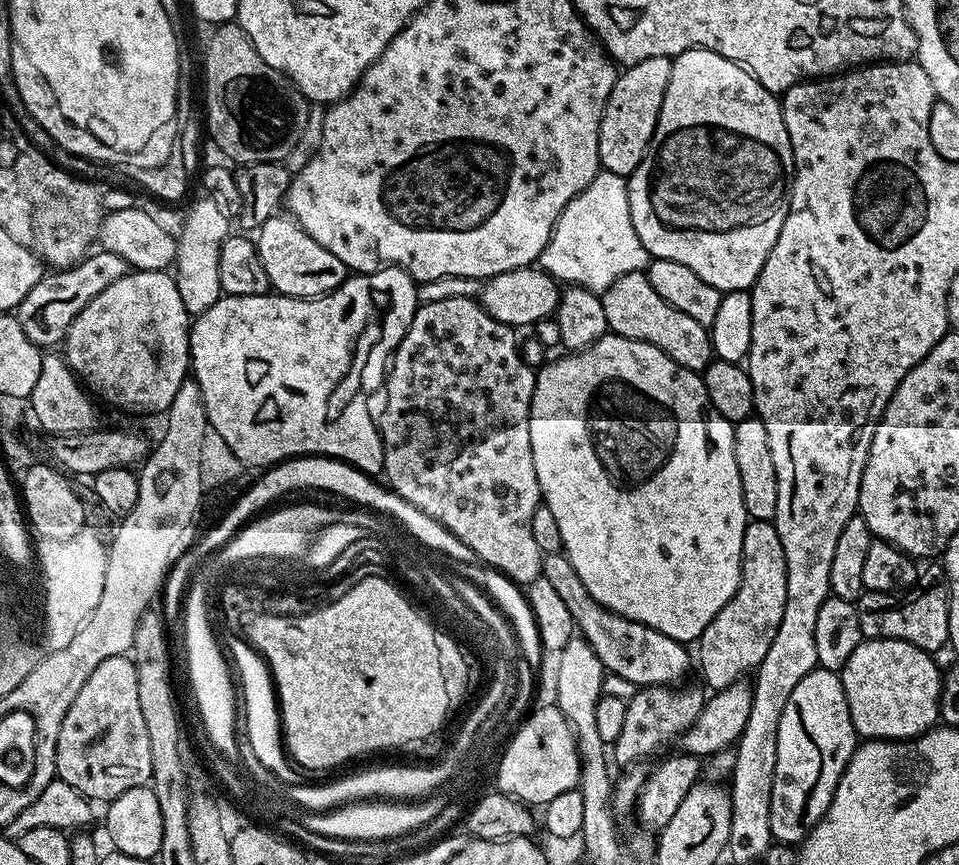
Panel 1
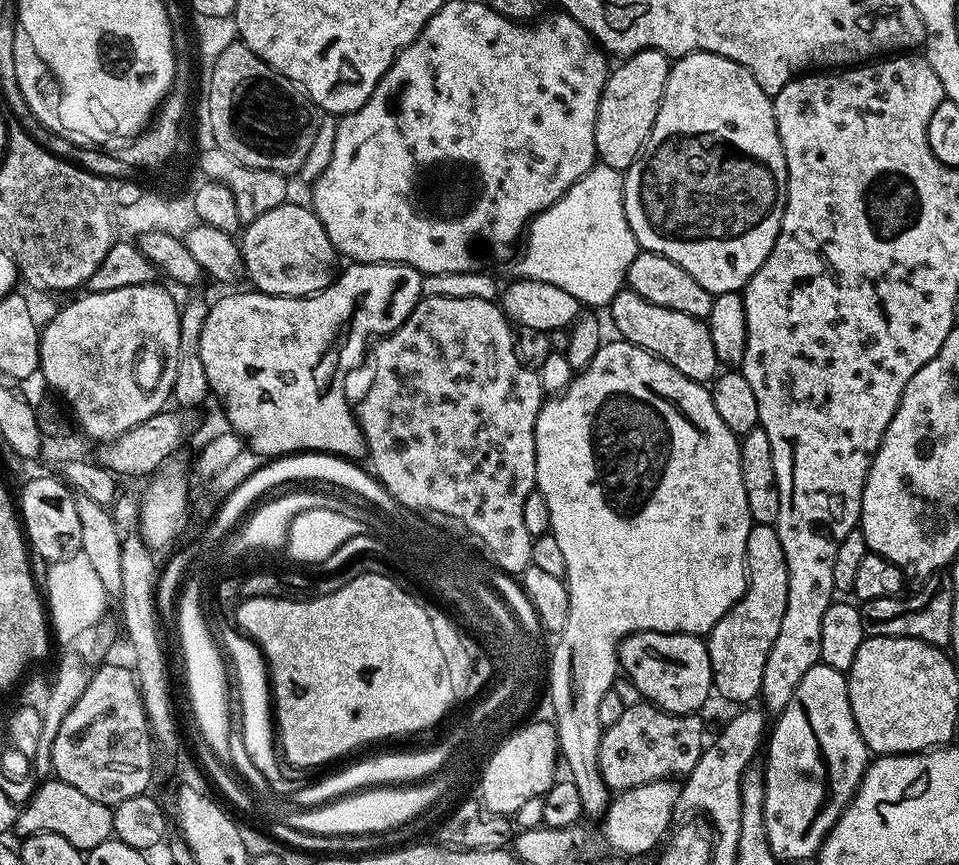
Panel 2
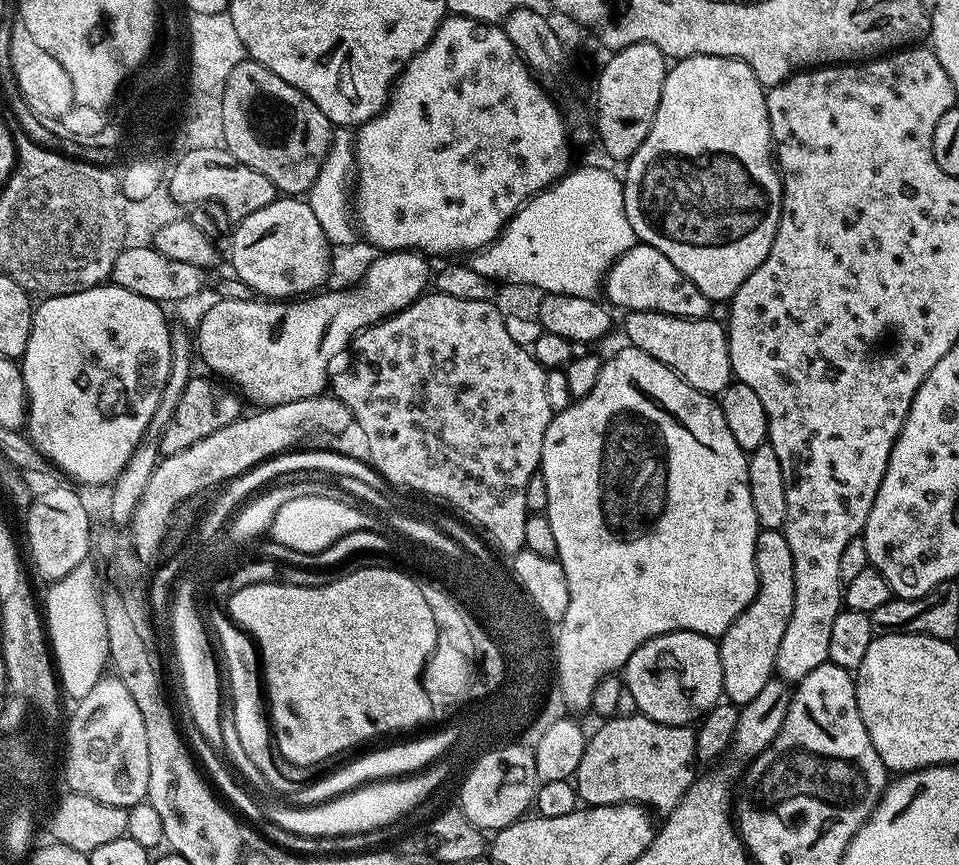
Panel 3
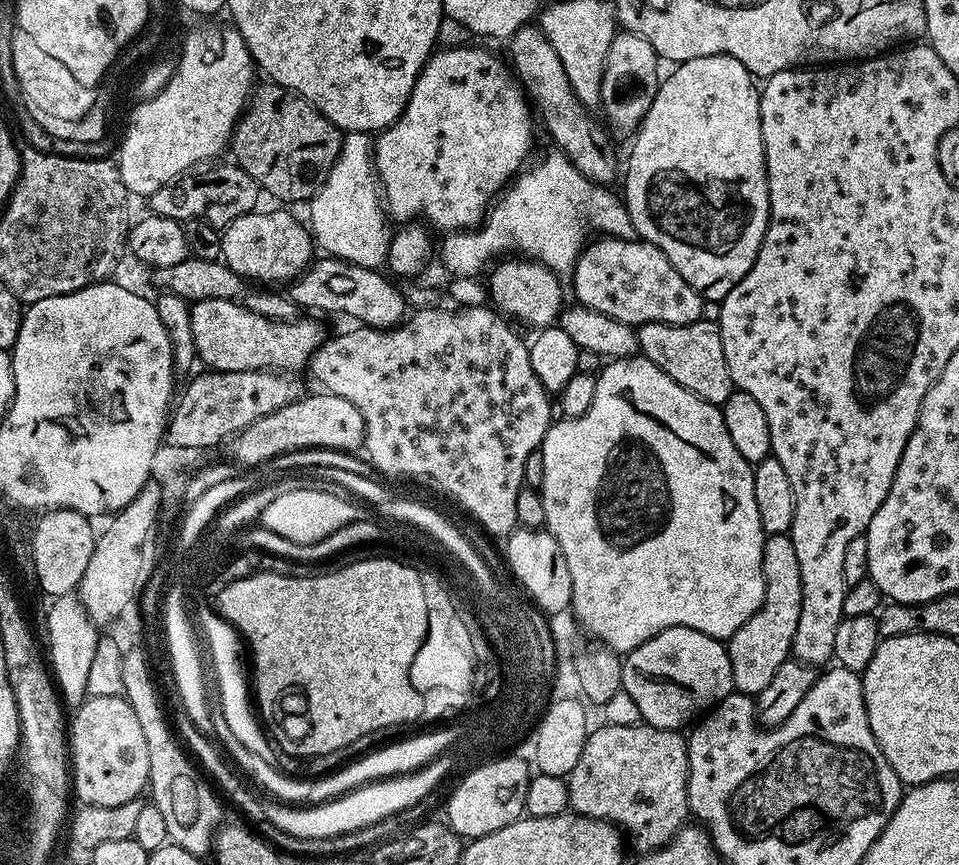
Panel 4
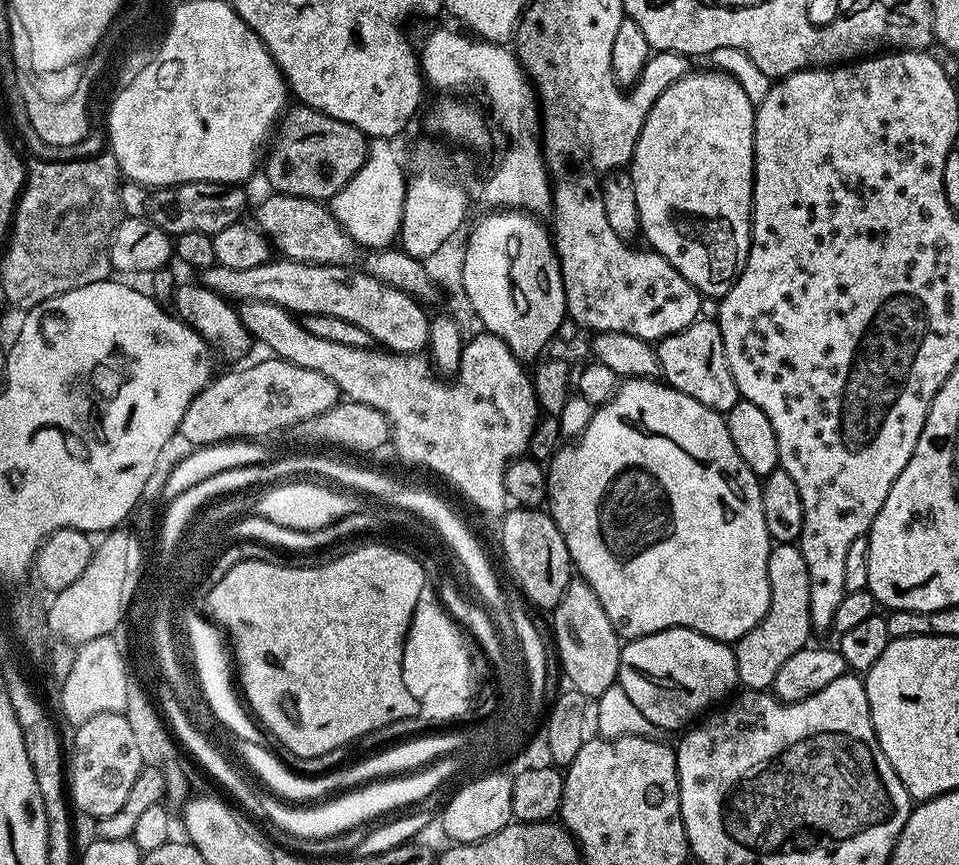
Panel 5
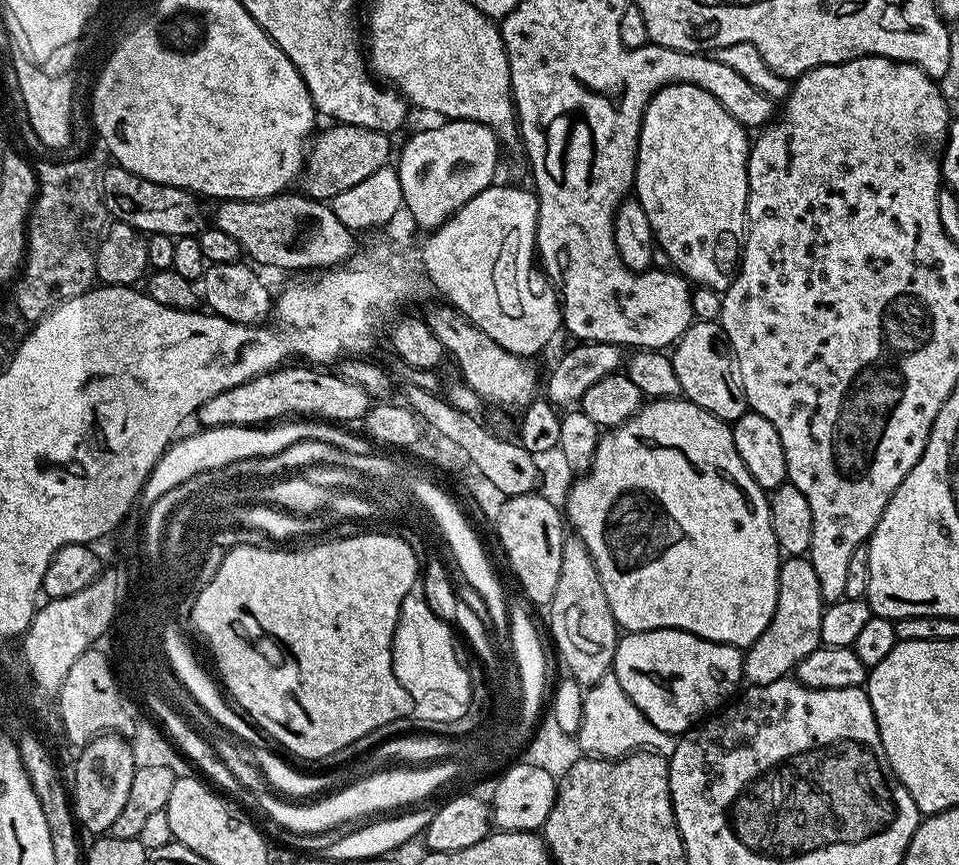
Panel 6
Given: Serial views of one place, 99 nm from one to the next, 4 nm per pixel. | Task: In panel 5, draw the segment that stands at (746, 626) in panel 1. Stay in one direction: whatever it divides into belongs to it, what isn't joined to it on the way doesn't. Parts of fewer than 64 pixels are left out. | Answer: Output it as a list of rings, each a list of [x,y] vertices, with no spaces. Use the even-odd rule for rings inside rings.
[[[773,543],[770,550],[770,558],[768,559],[768,577],[770,578],[770,606],[766,610],[766,614],[762,618],[762,622],[758,622],[758,626],[754,626],[754,630],[747,632],[741,640],[735,641],[734,651],[736,653],[736,678],[737,681],[745,689],[748,690],[768,690],[771,689],[774,678],[778,678],[778,670],[782,670],[782,666],[793,654],[798,654],[798,650],[809,647],[811,636],[814,636],[814,629],[810,622],[810,570],[806,570],[806,558],[802,558],[802,550],[799,543],[794,544],[778,544]]]

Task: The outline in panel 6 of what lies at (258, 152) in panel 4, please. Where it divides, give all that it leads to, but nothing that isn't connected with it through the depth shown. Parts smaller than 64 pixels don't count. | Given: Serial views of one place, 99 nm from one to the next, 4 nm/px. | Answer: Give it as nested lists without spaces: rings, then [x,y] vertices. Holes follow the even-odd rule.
[[[333,123],[332,128],[328,128],[325,132],[317,131],[314,139],[311,141],[310,147],[306,152],[304,161],[304,170],[302,173],[303,191],[311,196],[313,200],[323,200],[330,202],[338,194],[342,194],[342,190],[350,190],[350,186],[362,182],[365,178],[370,178],[370,174],[374,174],[374,170],[382,170],[389,167],[391,158],[394,156],[394,148],[392,152],[392,144],[389,133],[379,132],[378,130],[370,130],[362,126],[354,126],[353,124],[337,124]]]

